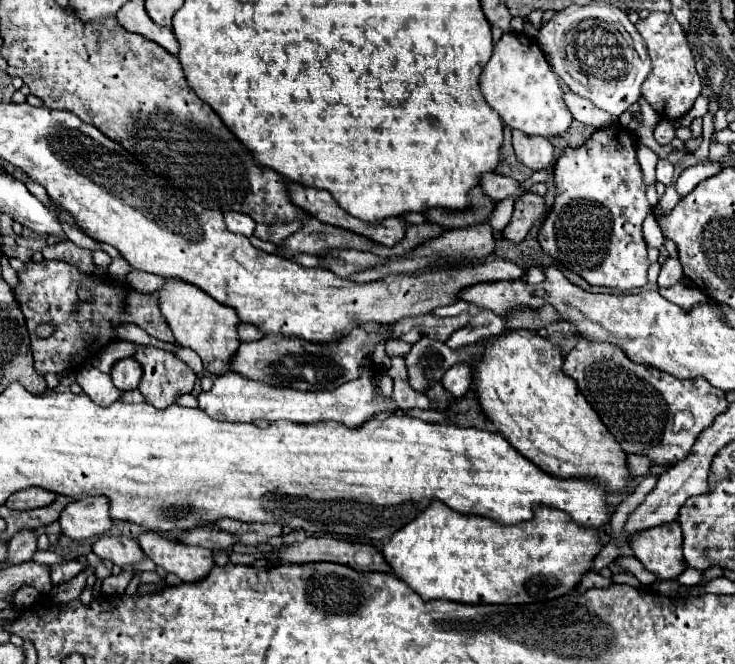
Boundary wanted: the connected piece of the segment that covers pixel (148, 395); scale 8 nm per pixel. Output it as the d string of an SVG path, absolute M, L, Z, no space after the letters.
M141 347L135 359L143 367L139 391L155 409L165 409L173 405L179 395L193 391L197 373L177 355L157 347Z

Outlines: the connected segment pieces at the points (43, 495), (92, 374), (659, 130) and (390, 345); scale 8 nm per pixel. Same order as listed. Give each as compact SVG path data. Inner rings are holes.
M33 487L33 489L25 489L25 491L17 491L13 493L13 497L9 497L9 501L5 503L9 509L37 509L37 507L47 507L49 503L55 501L55 493L53 491L45 491L41 487Z
M95 367L81 369L81 371L77 373L77 383L79 383L79 387L83 389L83 393L89 395L89 397L91 397L97 405L101 405L101 407L109 407L111 403L119 401L121 395L123 395L123 391L119 391L119 389L113 385L111 377L105 375L105 373L101 373L101 371L95 369Z
M659 121L659 125L655 127L655 141L659 143L659 145L667 145L667 143L671 143L675 139L675 127L673 127L673 123L669 123L669 121Z
M389 339L385 344L385 350L388 356L405 356L409 353L411 349L410 344L400 340L400 339Z

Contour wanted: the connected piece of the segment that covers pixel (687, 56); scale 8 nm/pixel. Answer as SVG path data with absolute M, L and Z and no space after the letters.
M651 13L647 19L639 19L635 27L643 37L647 53L653 61L653 73L649 73L649 77L645 79L641 95L663 119L681 119L693 107L695 99L701 93L701 77L695 69L687 37L673 13Z

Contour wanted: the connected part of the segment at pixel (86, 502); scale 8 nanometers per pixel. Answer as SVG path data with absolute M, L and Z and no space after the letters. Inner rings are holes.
M87 497L69 503L61 513L61 531L71 539L87 539L103 535L111 527L109 499L107 497Z

